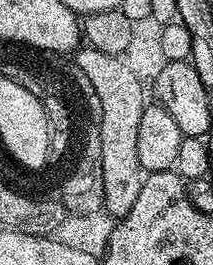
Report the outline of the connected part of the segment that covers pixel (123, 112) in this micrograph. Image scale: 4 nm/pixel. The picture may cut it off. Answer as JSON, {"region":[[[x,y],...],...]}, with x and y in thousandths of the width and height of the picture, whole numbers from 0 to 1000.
{"region":[[[385,174],[362,185],[352,223],[352,253],[408,287],[441,328],[451,374],[479,389],[465,517],[479,551],[488,796],[535,823],[563,823],[615,792],[615,777],[634,777],[671,675],[653,626],[653,460],[690,389],[681,317],[620,238],[582,242],[592,230],[573,215],[484,204],[484,189]]]}

